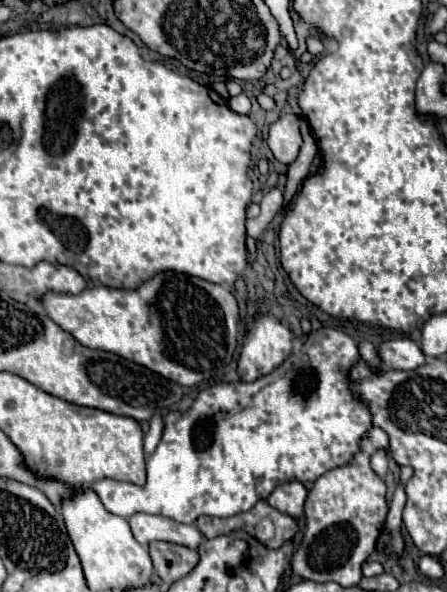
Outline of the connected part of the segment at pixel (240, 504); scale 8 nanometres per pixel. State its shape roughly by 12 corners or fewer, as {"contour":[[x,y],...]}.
{"contour":[[357,342],[169,412],[117,516],[229,518],[345,466],[373,428]]}

